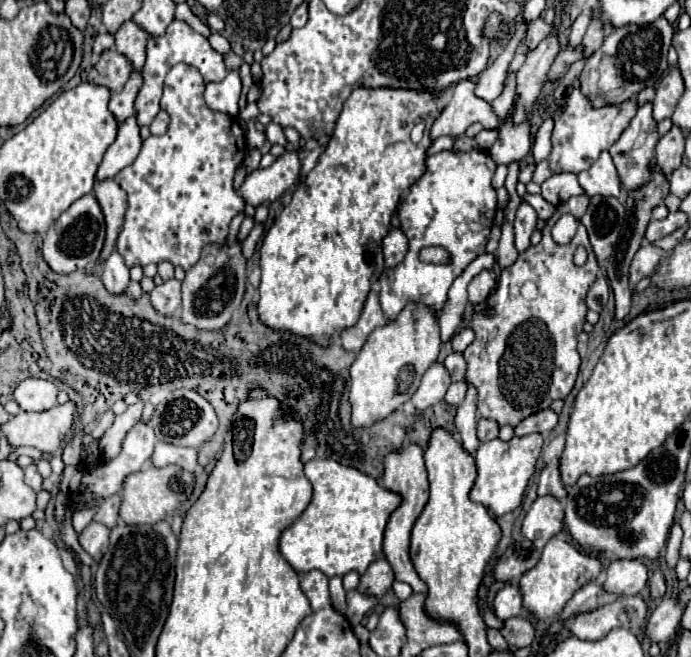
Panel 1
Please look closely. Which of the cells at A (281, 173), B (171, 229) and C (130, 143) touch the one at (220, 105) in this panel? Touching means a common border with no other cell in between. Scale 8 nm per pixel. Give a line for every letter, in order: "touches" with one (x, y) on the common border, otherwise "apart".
A: apart
B: touches (211, 109)
C: apart

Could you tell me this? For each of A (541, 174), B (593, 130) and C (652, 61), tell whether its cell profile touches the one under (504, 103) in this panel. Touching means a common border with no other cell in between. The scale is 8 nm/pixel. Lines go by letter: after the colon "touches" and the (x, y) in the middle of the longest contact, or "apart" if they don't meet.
A: apart
B: apart
C: apart

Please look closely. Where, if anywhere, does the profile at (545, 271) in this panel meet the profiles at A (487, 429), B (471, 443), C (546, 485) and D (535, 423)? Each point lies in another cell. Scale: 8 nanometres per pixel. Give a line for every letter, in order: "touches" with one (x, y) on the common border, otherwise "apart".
A: touches (490, 418)
B: touches (476, 399)
C: apart
D: touches (529, 415)

